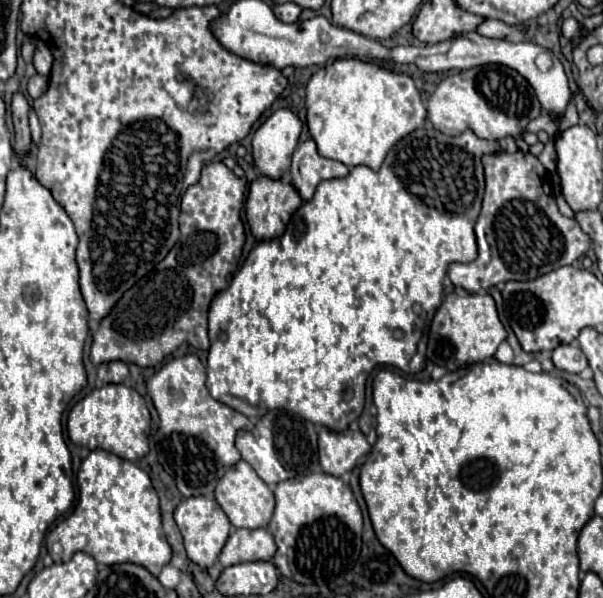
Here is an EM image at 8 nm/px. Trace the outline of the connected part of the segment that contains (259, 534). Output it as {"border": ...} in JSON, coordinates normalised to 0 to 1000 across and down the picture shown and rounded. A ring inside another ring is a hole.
{"border":[[[390,885],[363,928],[363,941],[380,948],[406,938],[446,938],[456,921],[453,895],[443,885]]]}

